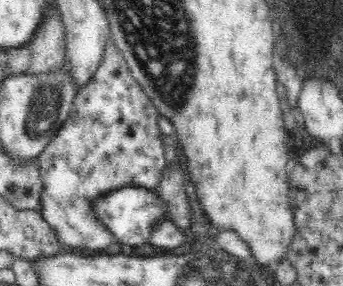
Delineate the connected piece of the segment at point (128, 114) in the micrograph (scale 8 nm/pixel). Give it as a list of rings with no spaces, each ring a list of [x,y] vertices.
[[[108,42],[98,69],[84,84],[79,86],[77,97],[73,100],[68,118],[59,126],[56,134],[47,142],[42,154],[38,155],[39,175],[42,190],[38,211],[46,224],[59,239],[60,247],[88,248],[102,250],[116,240],[109,226],[101,218],[97,206],[110,193],[125,187],[144,187],[155,190],[159,187],[168,160],[164,155],[164,136],[158,125],[160,111],[157,104],[144,92],[142,85],[132,76],[125,56],[116,45]]]

